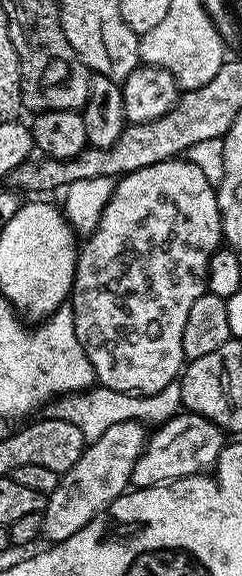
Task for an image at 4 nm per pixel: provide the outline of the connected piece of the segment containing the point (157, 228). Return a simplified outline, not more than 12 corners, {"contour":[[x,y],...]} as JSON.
{"contour":[[184,157],[114,185],[71,295],[93,377],[158,394],[222,242]]}

